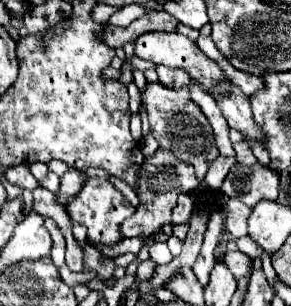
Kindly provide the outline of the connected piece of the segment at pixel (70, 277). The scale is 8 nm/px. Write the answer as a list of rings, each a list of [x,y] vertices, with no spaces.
[[[63,266],[63,268],[59,268],[61,270],[61,278],[63,278],[63,282],[67,284],[67,286],[77,286],[77,284],[87,284],[87,282],[91,282],[91,280],[101,280],[99,278],[99,274],[95,274],[95,272],[71,272],[67,266]]]

